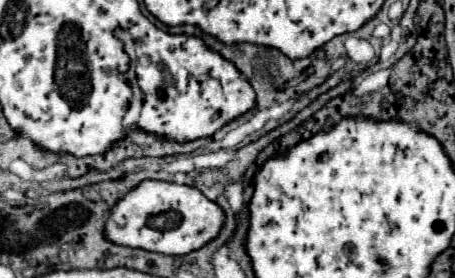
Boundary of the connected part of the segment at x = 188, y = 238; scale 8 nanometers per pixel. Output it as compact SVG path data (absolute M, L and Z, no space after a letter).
M143 180L111 206L111 214L105 218L103 232L109 242L119 246L181 256L213 240L223 222L223 210L207 200L197 188L161 180Z

